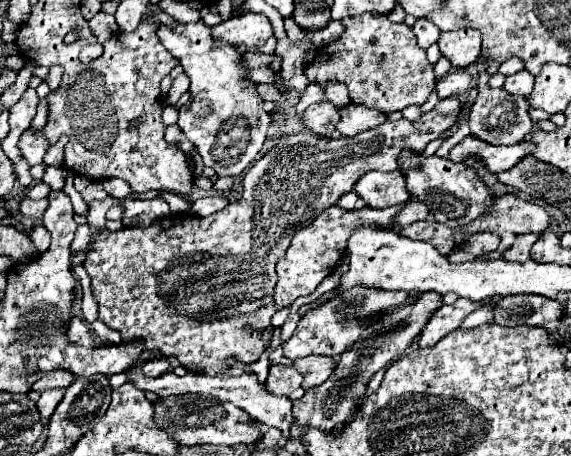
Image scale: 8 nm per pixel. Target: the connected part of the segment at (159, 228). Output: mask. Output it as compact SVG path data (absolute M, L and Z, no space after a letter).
M452 96L440 100L434 110L422 114L414 122L406 118L396 122L386 120L384 124L350 138L326 138L312 132L282 136L244 176L242 198L228 204L224 210L206 218L186 212L170 214L148 228L120 228L116 232L102 228L94 232L84 268L92 278L94 298L100 304L98 320L120 332L122 342L140 340L148 350L160 352L166 358L176 358L186 370L196 374L220 374L222 370L228 370L224 364L226 358L238 358L252 364L264 352L260 332L270 326L272 314L276 312L272 300L276 282L274 268L278 258L286 254L292 236L308 222L314 222L320 212L334 206L336 200L350 192L366 172L396 170L402 150L412 150L416 154L424 152L428 142L440 138L456 124L460 112L462 100Z

